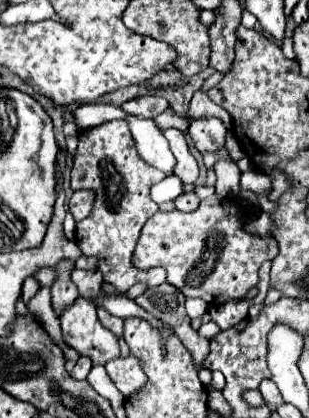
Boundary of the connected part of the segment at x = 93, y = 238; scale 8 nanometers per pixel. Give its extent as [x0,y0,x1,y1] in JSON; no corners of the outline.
[72,119,166,293]

